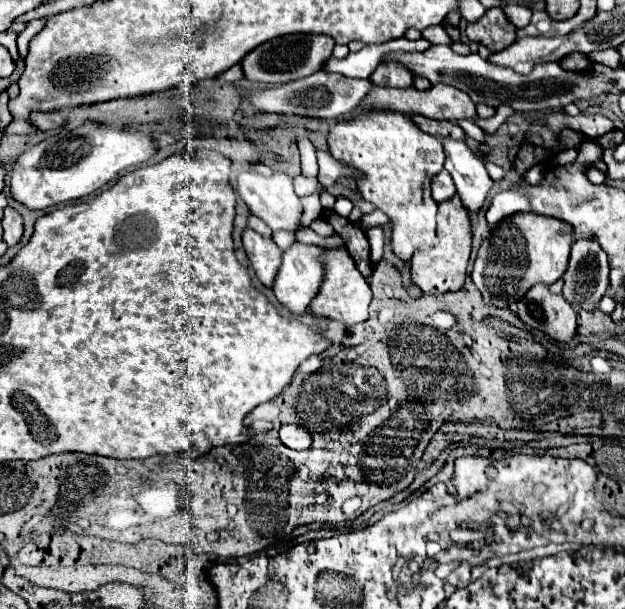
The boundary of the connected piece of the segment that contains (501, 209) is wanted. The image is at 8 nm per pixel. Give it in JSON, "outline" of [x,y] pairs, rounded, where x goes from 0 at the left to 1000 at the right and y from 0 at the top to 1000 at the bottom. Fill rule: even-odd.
{"outline":[[[797,315],[787,325],[784,342],[778,345],[781,371],[797,368],[803,358],[810,358],[810,355],[816,355],[822,348],[848,348],[848,335],[842,332],[842,325],[835,325],[826,315]]]}

